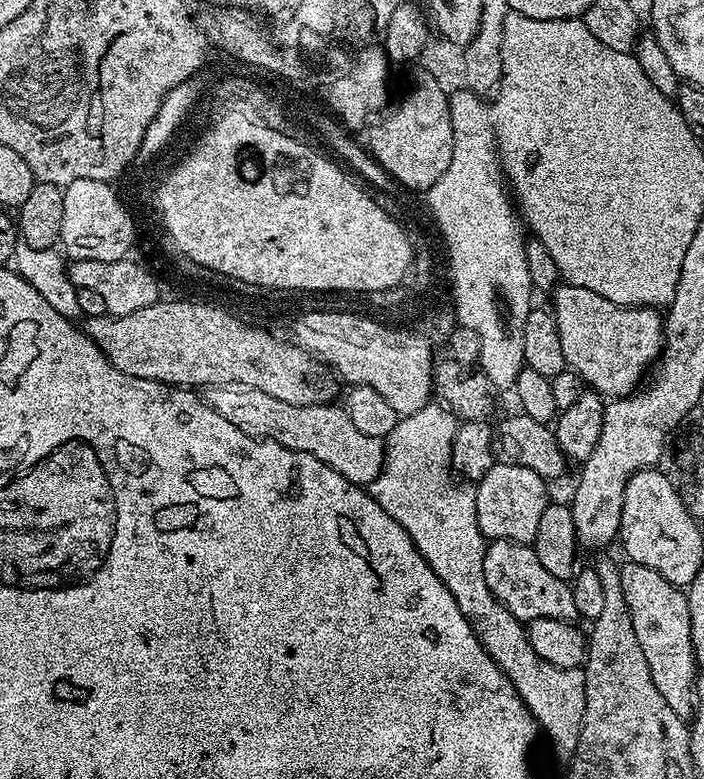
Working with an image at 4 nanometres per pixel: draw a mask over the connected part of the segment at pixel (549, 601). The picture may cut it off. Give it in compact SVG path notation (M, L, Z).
M513 540L491 541L491 543L489 543L484 550L482 574L486 574L486 586L490 588L490 594L492 594L494 598L498 602L500 602L502 606L504 606L506 610L510 612L510 614L514 616L514 618L518 618L519 620L521 620L521 622L527 622L530 620L563 620L565 622L572 622L577 619L576 607L574 606L574 594L572 593L569 581L554 578L554 574L550 574L550 570L545 570L545 568L542 566L542 562L538 562L538 554L536 553L536 549L532 544L519 544L518 542L514 542Z

